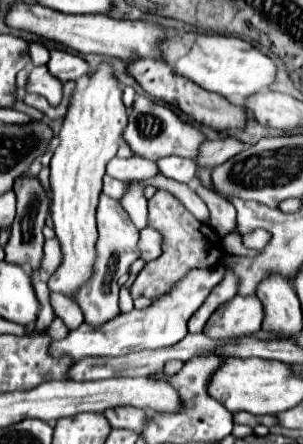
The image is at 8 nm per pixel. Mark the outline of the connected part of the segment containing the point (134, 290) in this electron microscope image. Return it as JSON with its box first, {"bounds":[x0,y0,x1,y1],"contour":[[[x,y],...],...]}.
{"bounds":[131,189,223,299],"contour":[[[159,189],[151,199],[149,199],[149,225],[155,227],[163,237],[163,253],[159,259],[149,261],[143,271],[137,275],[137,279],[131,285],[131,297],[149,297],[149,299],[159,299],[165,293],[173,289],[177,279],[185,277],[191,269],[211,269],[221,263],[223,259],[223,249],[221,249],[221,239],[219,235],[205,223],[197,221],[185,207],[183,203],[171,195],[165,189]]]}

